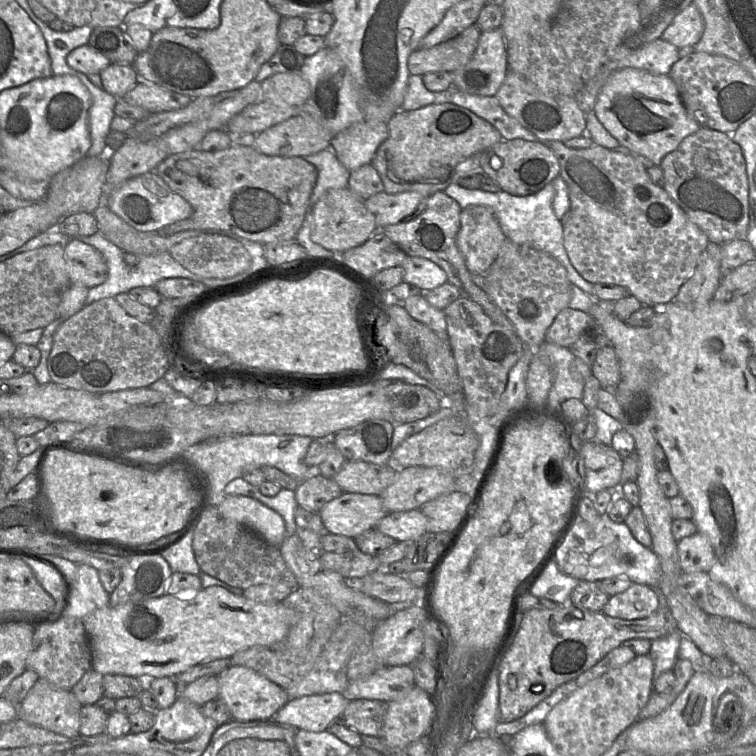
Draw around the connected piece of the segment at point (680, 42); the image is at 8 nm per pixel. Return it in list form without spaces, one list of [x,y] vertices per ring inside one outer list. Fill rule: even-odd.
[[[694,3],[675,16],[661,38],[678,49],[695,46],[704,30],[703,17]]]

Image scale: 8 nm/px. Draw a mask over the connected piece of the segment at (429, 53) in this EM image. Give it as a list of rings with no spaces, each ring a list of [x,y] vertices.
[[[472,25],[457,37],[429,49],[418,49],[408,59],[410,75],[423,76],[432,72],[454,71],[465,66],[473,57],[481,31]]]

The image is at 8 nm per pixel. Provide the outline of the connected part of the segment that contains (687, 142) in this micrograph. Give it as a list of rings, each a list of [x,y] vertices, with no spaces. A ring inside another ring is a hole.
[[[700,127],[661,160],[663,188],[710,242],[745,239],[749,225],[749,189],[742,150],[726,133]]]

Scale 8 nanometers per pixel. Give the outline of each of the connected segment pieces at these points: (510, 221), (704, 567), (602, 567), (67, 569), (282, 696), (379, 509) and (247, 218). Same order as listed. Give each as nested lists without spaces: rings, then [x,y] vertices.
[[[457,183],[450,184],[443,192],[456,200],[462,209],[473,205],[482,205],[490,208],[508,240],[519,246],[527,246],[551,255],[566,269],[568,279],[573,285],[594,297],[594,284],[585,280],[576,271],[563,245],[562,218],[558,219],[556,217],[552,206],[555,196],[555,188],[552,183],[546,184],[541,190],[532,195],[523,197],[514,196],[502,190],[497,193],[486,192],[482,189],[470,190],[460,187]]]
[[[699,531],[677,542],[677,553],[683,573],[708,572],[714,563],[714,549],[709,538]]]
[[[608,514],[601,515],[598,522],[587,522],[580,516],[578,518],[575,516],[565,530],[558,545],[555,561],[563,573],[578,580],[587,580],[590,582],[596,582],[618,575],[627,575],[632,583],[658,587],[661,578],[660,561],[652,548],[640,544],[624,522],[614,522],[609,518]]]
[[[65,560],[62,570],[69,578],[64,617],[83,619],[96,609],[110,605],[110,594],[99,580],[99,570],[86,561]]]
[[[229,666],[218,675],[219,697],[228,706],[231,715],[244,720],[271,720],[289,701],[286,689],[265,676],[244,666]]]
[[[342,493],[318,512],[327,531],[356,538],[376,527],[387,510],[380,496]]]
[[[235,140],[235,143],[232,144],[229,148],[224,149],[224,150],[220,150],[220,151],[216,151],[216,152],[208,152],[208,151],[203,151],[200,148],[194,148],[192,150],[188,150],[182,153],[178,153],[175,155],[169,155],[164,161],[162,161],[155,169],[155,171],[164,181],[165,183],[170,187],[170,189],[180,195],[181,197],[183,197],[193,208],[193,214],[184,220],[175,222],[173,224],[170,224],[168,226],[165,226],[161,229],[159,229],[157,232],[147,232],[147,233],[158,233],[158,235],[162,236],[162,237],[166,237],[166,236],[170,236],[173,235],[175,233],[179,233],[182,231],[187,231],[187,230],[221,230],[221,231],[225,231],[225,232],[231,232],[241,238],[253,241],[253,242],[257,242],[261,245],[264,244],[269,244],[269,243],[282,243],[282,242],[294,242],[297,236],[297,233],[299,232],[299,230],[302,227],[303,221],[305,219],[308,207],[309,207],[309,201],[310,201],[310,197],[311,194],[313,192],[313,189],[315,187],[316,181],[317,181],[317,177],[318,177],[318,171],[316,169],[316,167],[314,165],[312,165],[311,163],[307,162],[303,157],[280,157],[280,156],[269,156],[269,155],[265,155],[262,154],[260,152],[258,152],[254,147],[251,146],[250,143],[244,143],[244,140]]]

